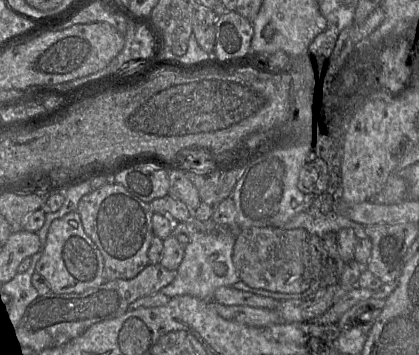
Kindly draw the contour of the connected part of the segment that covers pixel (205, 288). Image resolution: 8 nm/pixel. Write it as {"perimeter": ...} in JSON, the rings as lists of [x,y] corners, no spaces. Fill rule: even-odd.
{"perimeter":[[[220,229],[209,234],[194,234],[185,247],[184,258],[176,270],[176,277],[172,283],[162,288],[162,293],[172,298],[178,295],[190,295],[203,300],[213,300],[215,290],[222,286],[232,286],[239,281],[239,276],[233,264],[233,247],[236,235],[230,229]],[[213,262],[220,262],[226,266],[226,274],[218,276],[213,270]]]}

